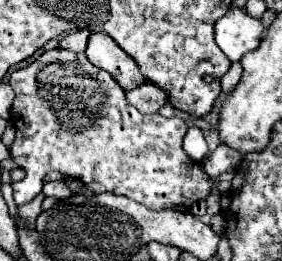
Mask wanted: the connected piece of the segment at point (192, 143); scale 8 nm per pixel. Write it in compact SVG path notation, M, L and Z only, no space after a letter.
M190 127L188 129L188 133L184 137L184 151L194 161L202 161L206 157L208 145L206 145L204 135L202 135L202 131L198 127Z

